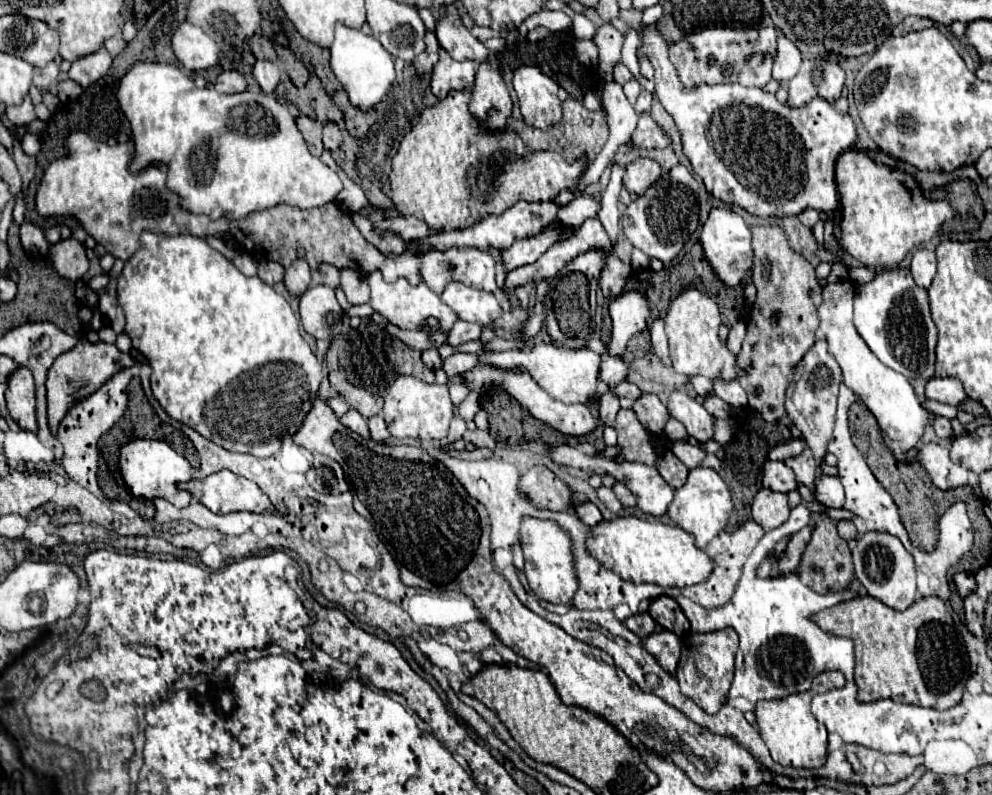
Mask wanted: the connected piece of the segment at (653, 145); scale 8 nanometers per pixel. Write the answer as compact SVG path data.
M644 113L626 145L636 149L666 149L670 145L670 135L648 113Z

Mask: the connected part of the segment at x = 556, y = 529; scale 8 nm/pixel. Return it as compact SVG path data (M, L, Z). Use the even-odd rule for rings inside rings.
M524 517L522 527L522 551L524 551L524 575L528 579L528 585L532 593L540 601L550 601L550 603L570 603L576 589L578 589L578 579L576 579L576 561L572 553L572 537L566 529L562 529L556 521L552 519L536 519L536 517Z

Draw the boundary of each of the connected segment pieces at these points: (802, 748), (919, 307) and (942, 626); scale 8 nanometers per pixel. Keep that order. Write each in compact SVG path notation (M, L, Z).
M804 691L804 693L786 695L784 699L770 699L770 701L756 703L756 723L758 723L760 737L766 743L772 759L780 765L816 769L826 763L828 733L826 727L812 717L810 699L812 693Z
M884 269L870 283L856 289L854 325L870 351L890 369L916 379L934 377L936 325L928 309L928 293L912 279L910 269Z
M858 597L844 601L836 607L830 607L816 615L816 623L840 637L854 639L856 645L856 685L858 685L858 699L872 703L878 699L894 699L900 703L912 703L920 707L934 707L934 709L950 709L960 703L964 685L970 677L970 667L966 663L966 677L964 677L964 641L954 627L954 621L940 597L922 597L914 601L906 611L894 611L886 607L876 597Z

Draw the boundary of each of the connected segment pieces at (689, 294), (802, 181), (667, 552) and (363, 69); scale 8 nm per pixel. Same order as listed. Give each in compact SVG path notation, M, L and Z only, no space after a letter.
M686 289L680 293L666 311L666 335L670 341L670 357L674 371L682 375L704 375L710 381L722 379L722 381L736 381L744 371L736 363L736 355L722 343L718 335L720 327L720 309L716 301L698 291L698 289Z
M642 25L640 47L654 67L656 93L678 125L684 143L684 153L690 159L694 173L702 177L706 189L716 199L730 205L738 205L758 217L798 215L804 207L814 207L816 211L824 213L838 209L838 195L836 185L832 183L832 173L838 155L854 147L856 141L856 127L850 115L840 115L824 99L812 99L804 107L796 109L780 103L772 93L766 93L758 87L744 87L740 83L704 85L686 91L684 87L680 87L680 81L676 79L676 71L668 59L668 43L656 25Z
M634 515L618 517L614 521L602 521L592 529L588 537L588 551L604 563L604 567L616 571L622 579L632 583L656 583L662 587L688 587L702 583L714 571L712 557L694 545L694 535L660 521L646 521Z
M342 23L336 25L336 39L330 51L332 71L348 93L350 103L362 111L368 111L376 103L380 103L394 83L394 57L372 35L364 35L362 31L344 27Z

